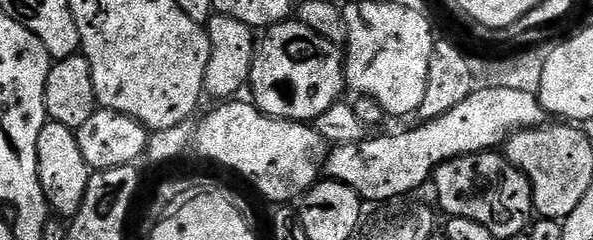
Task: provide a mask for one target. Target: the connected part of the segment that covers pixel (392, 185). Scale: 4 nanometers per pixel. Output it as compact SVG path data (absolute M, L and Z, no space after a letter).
M476 87L461 106L453 106L453 110L441 114L441 118L420 123L420 128L399 132L396 136L375 134L360 144L332 147L325 160L325 172L330 179L352 188L364 202L395 200L398 196L409 195L426 180L428 183L435 169L445 162L458 156L498 149L516 132L538 128L548 120L549 114L536 94L513 88Z

